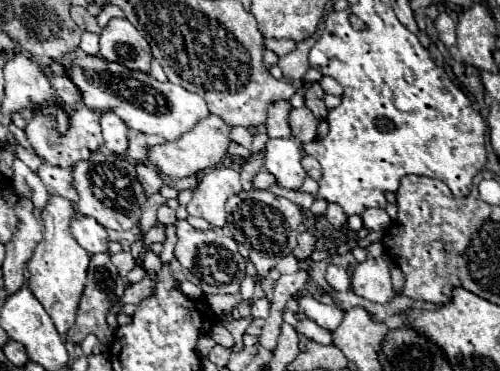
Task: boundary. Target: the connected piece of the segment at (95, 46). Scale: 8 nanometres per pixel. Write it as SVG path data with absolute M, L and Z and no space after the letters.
M83 32L79 48L81 48L85 54L97 56L97 54L99 54L99 36L93 34L93 32Z

